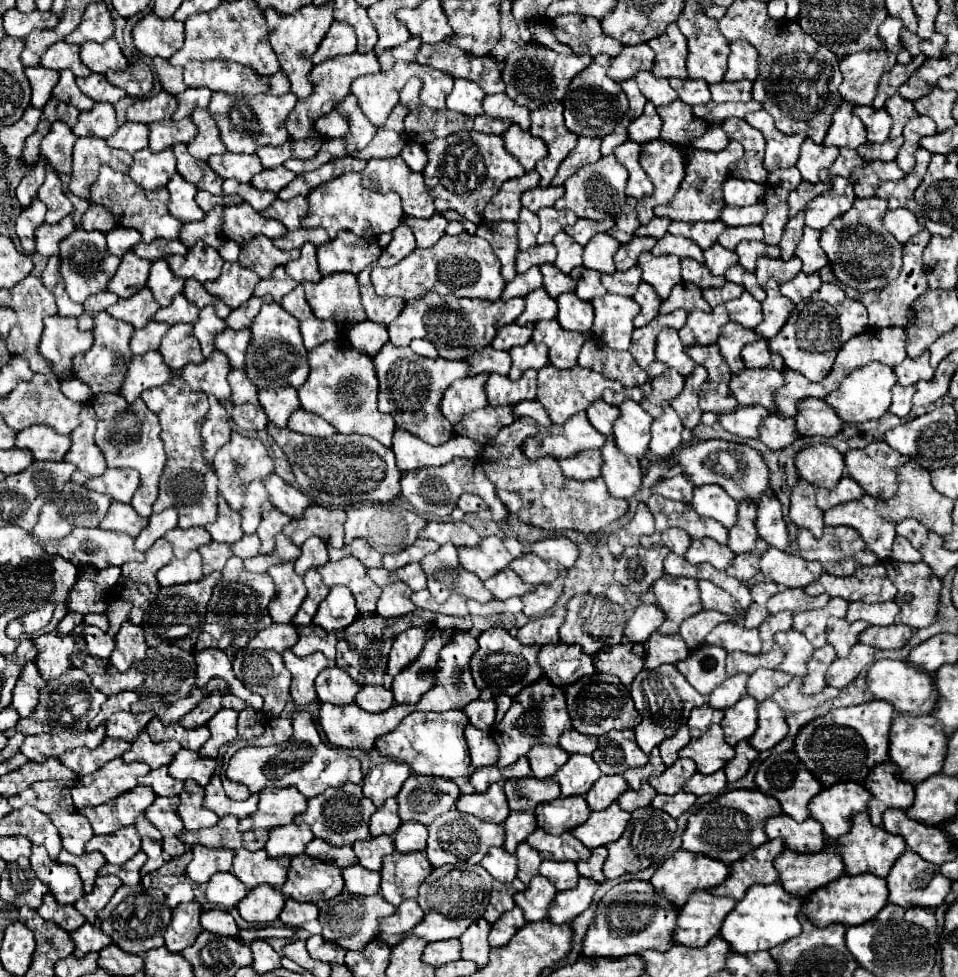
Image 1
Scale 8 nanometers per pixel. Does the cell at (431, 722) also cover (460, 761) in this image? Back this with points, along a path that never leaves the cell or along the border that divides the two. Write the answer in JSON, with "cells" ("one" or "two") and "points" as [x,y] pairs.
{"cells":"one","points":[[437,746]]}

